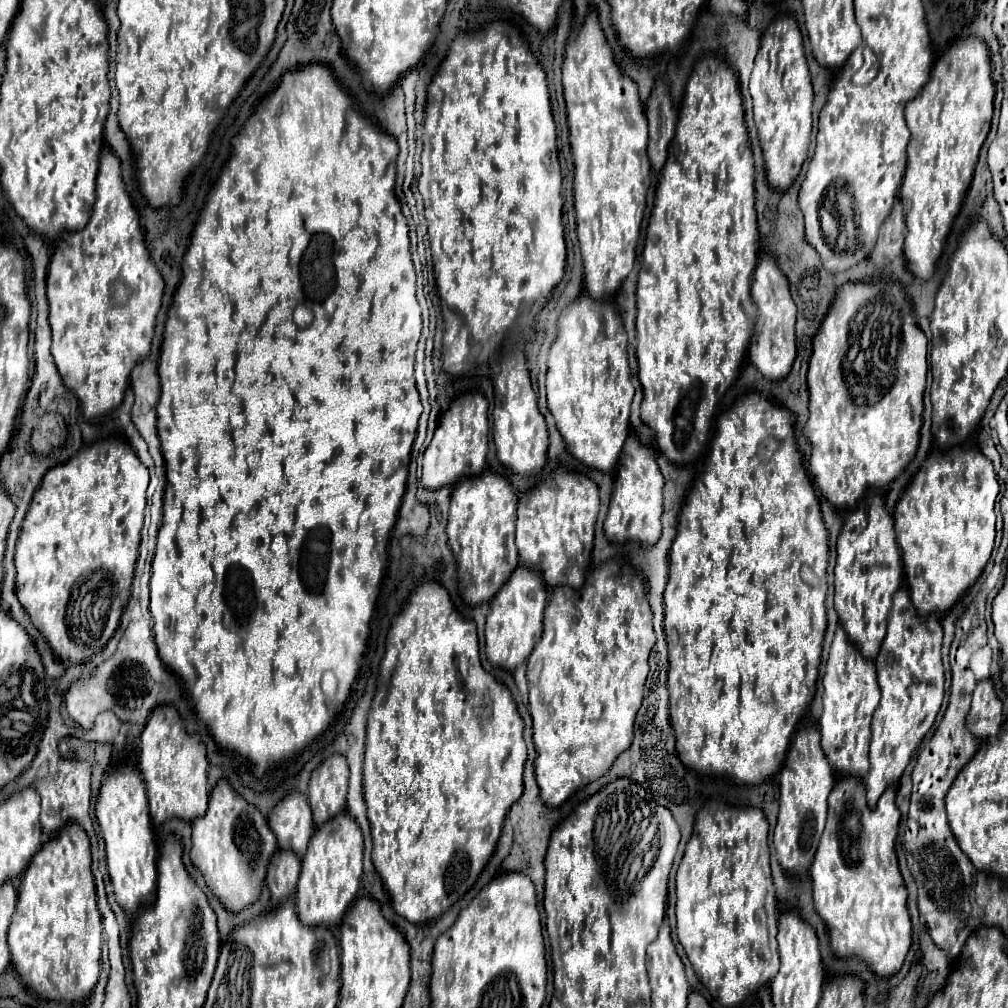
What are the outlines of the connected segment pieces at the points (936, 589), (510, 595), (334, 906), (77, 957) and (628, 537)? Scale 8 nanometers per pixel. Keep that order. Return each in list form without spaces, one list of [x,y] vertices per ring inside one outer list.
[[[956,447],[950,451],[932,451],[894,509],[896,541],[902,549],[902,561],[906,571],[906,583],[910,587],[912,603],[920,615],[944,613],[956,599],[980,577],[984,565],[990,559],[994,547],[994,503],[998,497],[998,481],[992,471],[992,461],[982,453],[974,453],[974,447]]]
[[[524,565],[516,567],[508,583],[504,583],[504,587],[490,601],[490,613],[486,617],[486,631],[484,631],[486,655],[490,663],[504,669],[514,669],[516,665],[528,659],[532,647],[542,635],[542,613],[546,601],[548,601],[548,589],[540,573]]]
[[[340,811],[330,821],[316,825],[306,855],[302,857],[302,871],[296,885],[296,913],[304,925],[308,927],[340,925],[344,911],[350,907],[360,889],[362,851],[364,837],[360,825],[348,811]]]
[[[68,823],[42,845],[22,875],[8,945],[18,975],[44,999],[84,1001],[100,977],[102,919],[90,865],[84,829]]]
[[[632,431],[624,443],[624,451],[620,453],[620,461],[614,471],[614,491],[608,517],[604,521],[606,537],[610,541],[640,541],[646,545],[656,543],[656,539],[660,537],[662,487],[664,477],[660,475],[654,449],[640,443],[636,433]]]

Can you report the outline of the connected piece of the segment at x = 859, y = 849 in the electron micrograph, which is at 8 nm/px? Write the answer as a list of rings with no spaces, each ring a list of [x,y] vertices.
[[[840,775],[828,795],[828,819],[820,845],[810,865],[812,885],[814,885],[814,907],[818,915],[828,925],[830,945],[836,957],[856,955],[860,957],[874,973],[892,975],[896,973],[910,949],[910,915],[906,909],[906,889],[898,869],[896,859],[896,835],[898,835],[900,811],[896,807],[896,785],[888,785],[876,807],[868,807],[864,783],[854,775]]]

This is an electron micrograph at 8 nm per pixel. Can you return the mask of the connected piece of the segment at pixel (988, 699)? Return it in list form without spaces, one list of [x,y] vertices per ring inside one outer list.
[[[984,679],[976,685],[972,695],[972,709],[968,713],[968,729],[978,739],[998,735],[1002,727],[1002,701],[996,695],[992,679]]]

